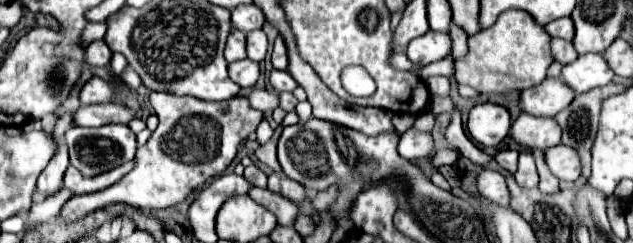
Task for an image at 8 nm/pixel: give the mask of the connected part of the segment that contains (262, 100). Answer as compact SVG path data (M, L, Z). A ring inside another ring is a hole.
M254 88L254 90L250 90L248 100L250 100L250 106L260 110L260 112L274 110L280 104L278 92L274 92L274 90L258 90L258 88Z

